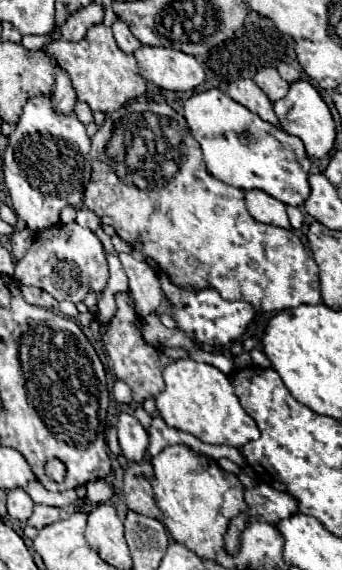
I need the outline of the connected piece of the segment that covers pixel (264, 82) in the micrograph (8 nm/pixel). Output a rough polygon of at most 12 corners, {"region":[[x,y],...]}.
{"region":[[275,68],[257,70],[253,80],[271,102],[283,98],[289,84]]}

